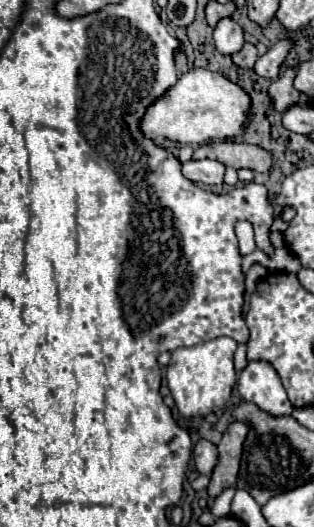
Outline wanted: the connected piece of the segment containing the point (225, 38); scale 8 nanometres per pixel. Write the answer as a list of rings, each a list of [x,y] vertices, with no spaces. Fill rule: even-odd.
[[[222,19],[214,29],[214,43],[218,53],[234,55],[244,45],[244,31],[234,19]]]

